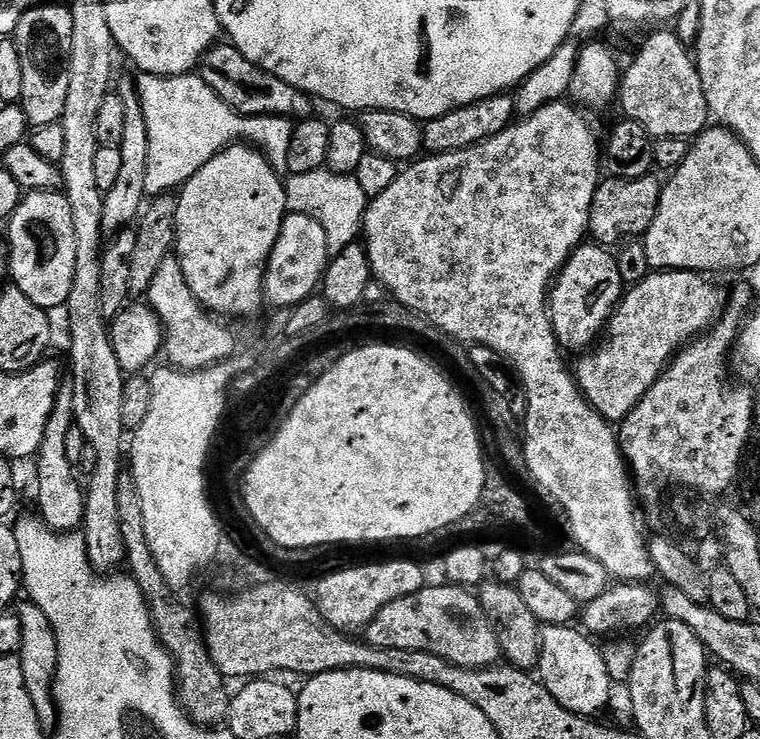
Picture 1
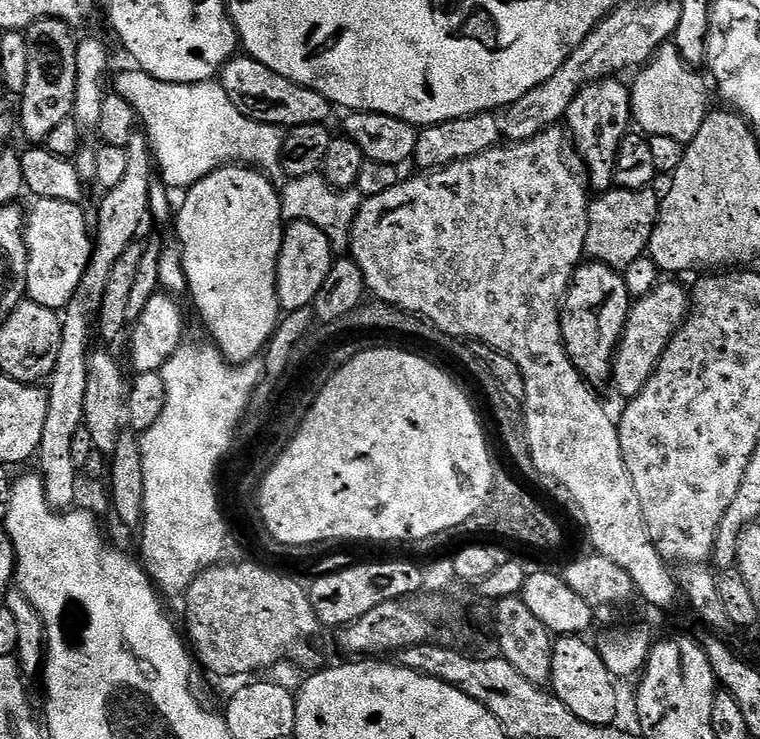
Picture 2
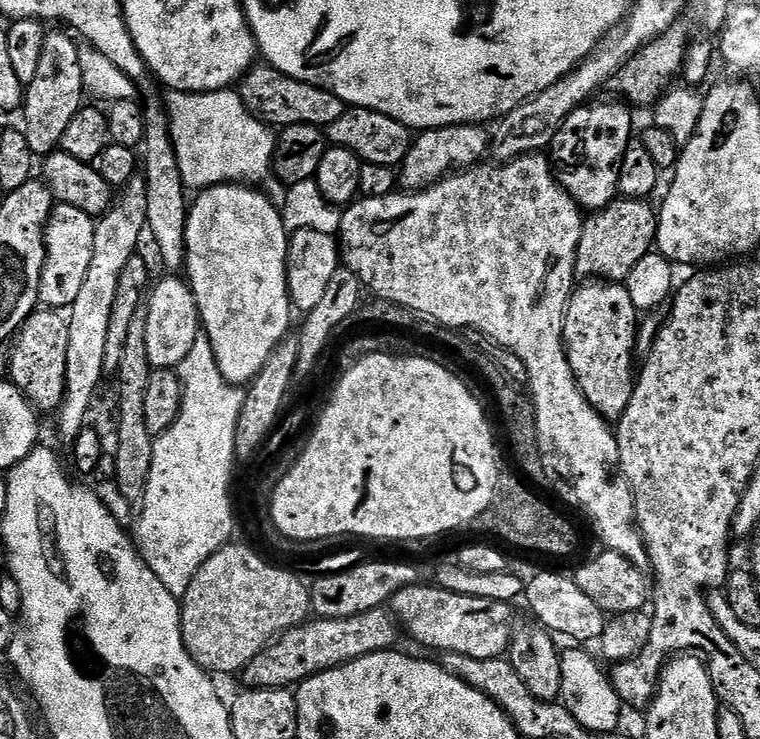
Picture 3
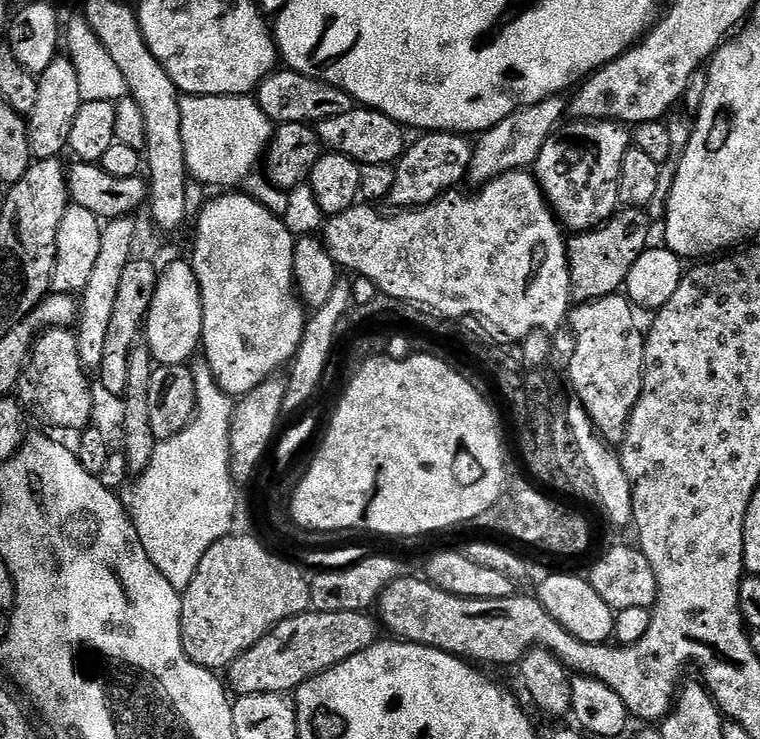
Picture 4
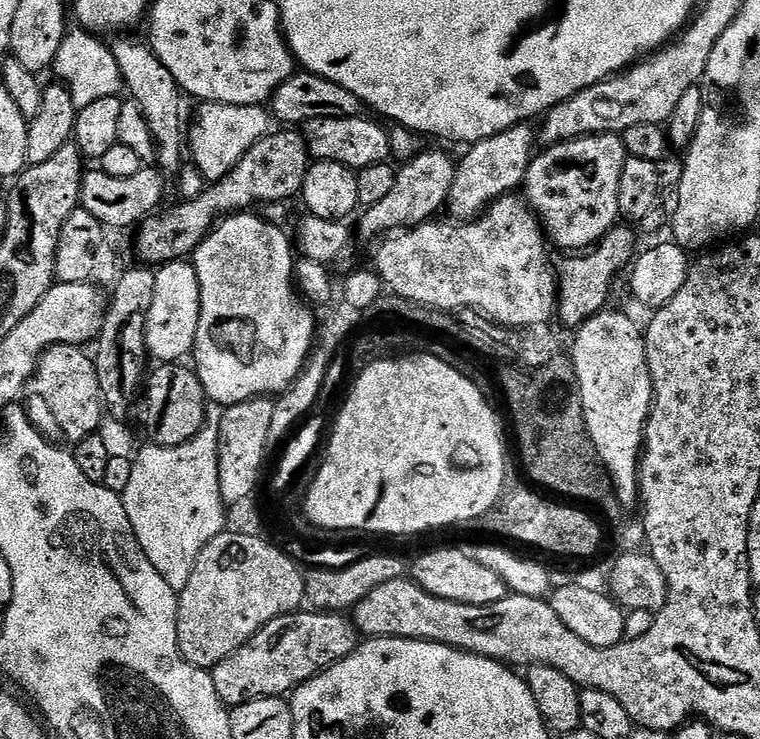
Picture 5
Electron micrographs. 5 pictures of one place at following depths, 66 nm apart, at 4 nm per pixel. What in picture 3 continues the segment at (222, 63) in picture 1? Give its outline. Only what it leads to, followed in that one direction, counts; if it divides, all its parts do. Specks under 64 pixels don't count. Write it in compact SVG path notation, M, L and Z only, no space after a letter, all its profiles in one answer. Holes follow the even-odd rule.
M267 66L249 68L243 80L239 81L238 91L242 102L263 124L275 126L277 129L313 124L315 128L324 130L330 122L334 122L343 114L346 107L337 96L330 94L330 90L298 82Z

